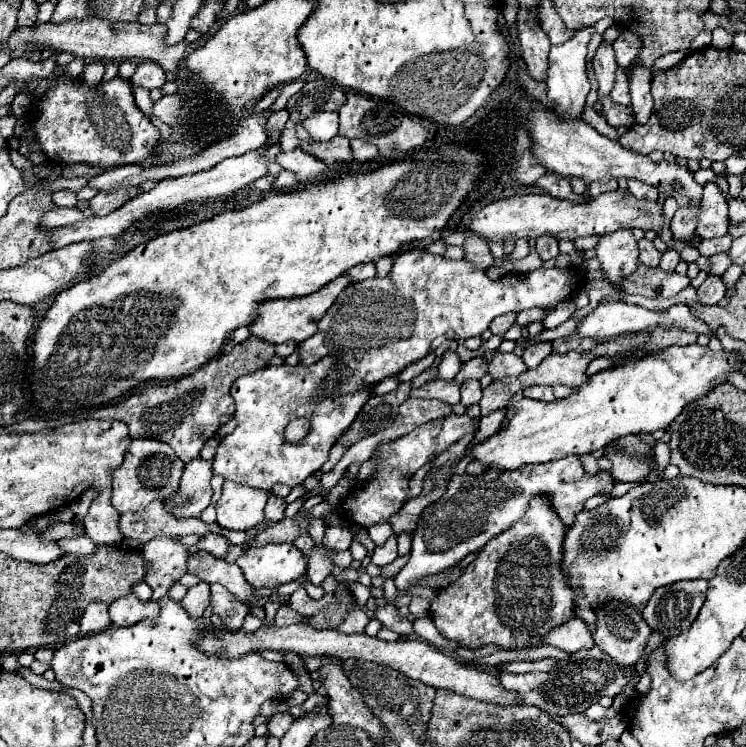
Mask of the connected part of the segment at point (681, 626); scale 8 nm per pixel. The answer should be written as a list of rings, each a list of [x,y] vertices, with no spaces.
[[[684,580],[656,588],[642,616],[652,630],[660,630],[666,638],[678,636],[696,620],[706,600],[706,590],[706,580]]]

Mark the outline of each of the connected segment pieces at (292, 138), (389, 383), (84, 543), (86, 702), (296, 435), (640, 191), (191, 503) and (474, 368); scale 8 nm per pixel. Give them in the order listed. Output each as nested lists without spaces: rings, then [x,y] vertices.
[[[288,122],[282,130],[282,136],[280,136],[280,142],[278,142],[284,150],[294,150],[300,146],[300,138],[296,136],[296,130],[294,130],[294,124]]]
[[[388,376],[388,378],[384,378],[384,380],[380,380],[378,384],[376,384],[376,388],[374,388],[374,394],[384,394],[384,392],[390,392],[390,390],[394,390],[394,388],[398,388],[398,384],[400,384],[400,380],[398,380],[398,376]]]
[[[86,534],[80,536],[80,538],[64,538],[64,540],[60,540],[58,544],[64,546],[64,550],[66,550],[68,554],[92,556],[92,554],[96,554],[96,550],[98,550],[98,546],[96,546]]]
[[[64,687],[62,691],[74,697],[79,705],[79,708],[82,709],[84,713],[91,713],[90,705],[92,705],[92,701],[84,692],[69,687]]]
[[[294,418],[290,424],[288,424],[288,428],[286,428],[286,432],[284,432],[284,438],[288,440],[288,442],[300,442],[304,436],[308,436],[308,432],[310,432],[310,420],[308,418]]]
[[[628,180],[628,190],[636,196],[636,198],[646,198],[646,200],[656,200],[658,192],[656,188],[640,182],[640,180]]]
[[[196,458],[184,466],[180,480],[180,492],[168,500],[174,506],[174,516],[178,518],[198,518],[200,512],[210,504],[212,498],[212,460]]]
[[[478,356],[478,358],[472,358],[472,360],[468,360],[468,362],[464,362],[464,366],[462,366],[462,370],[460,370],[460,374],[456,376],[456,382],[464,382],[466,378],[482,378],[484,374],[486,374],[486,360],[482,358],[482,356]]]

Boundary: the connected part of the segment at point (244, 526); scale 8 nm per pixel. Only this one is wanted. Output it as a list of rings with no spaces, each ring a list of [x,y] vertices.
[[[226,480],[222,496],[216,502],[216,522],[228,530],[252,530],[264,520],[266,500],[266,490]]]

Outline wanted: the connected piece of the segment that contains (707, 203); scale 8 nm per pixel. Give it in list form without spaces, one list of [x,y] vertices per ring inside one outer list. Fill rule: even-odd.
[[[708,182],[704,186],[696,234],[700,234],[702,238],[720,238],[728,234],[728,204],[714,182]]]

